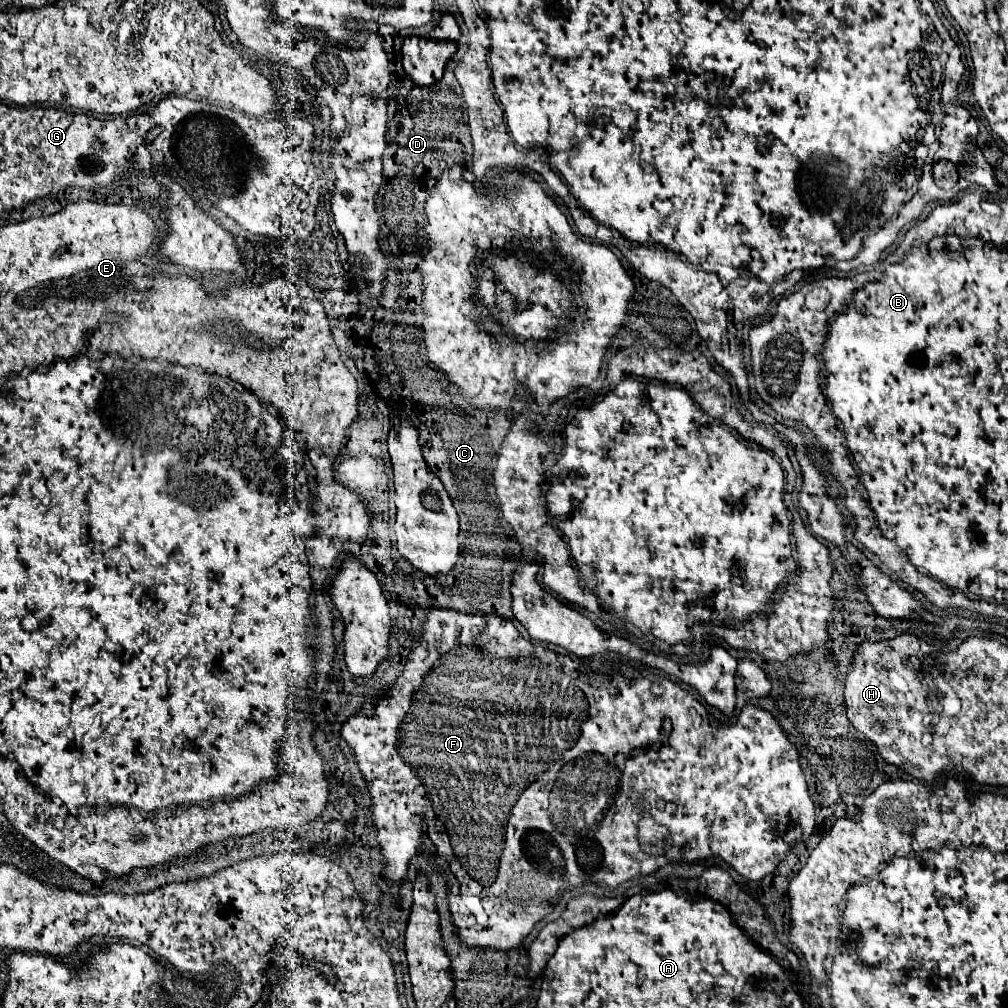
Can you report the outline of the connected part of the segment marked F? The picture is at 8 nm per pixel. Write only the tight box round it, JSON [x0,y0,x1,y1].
[342,608,814,950]

